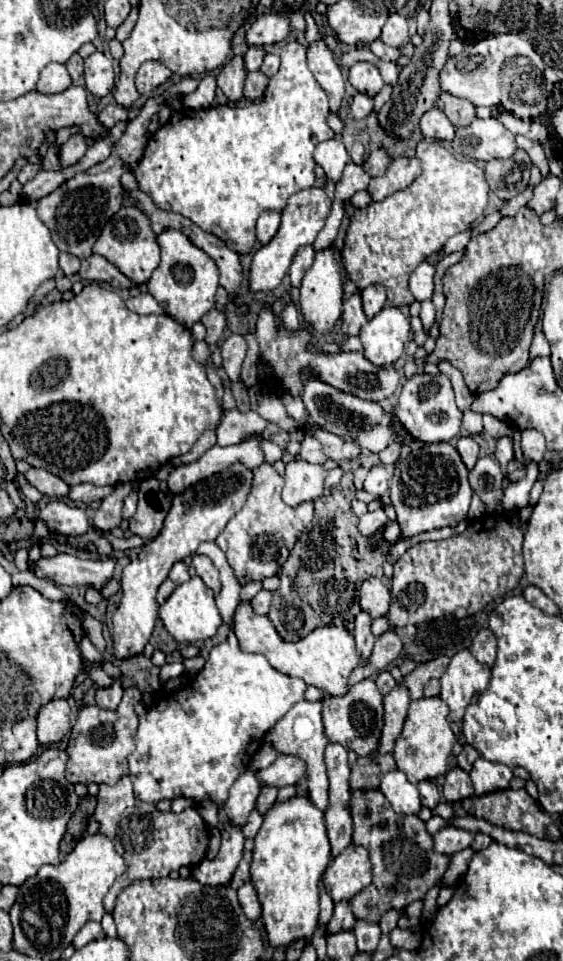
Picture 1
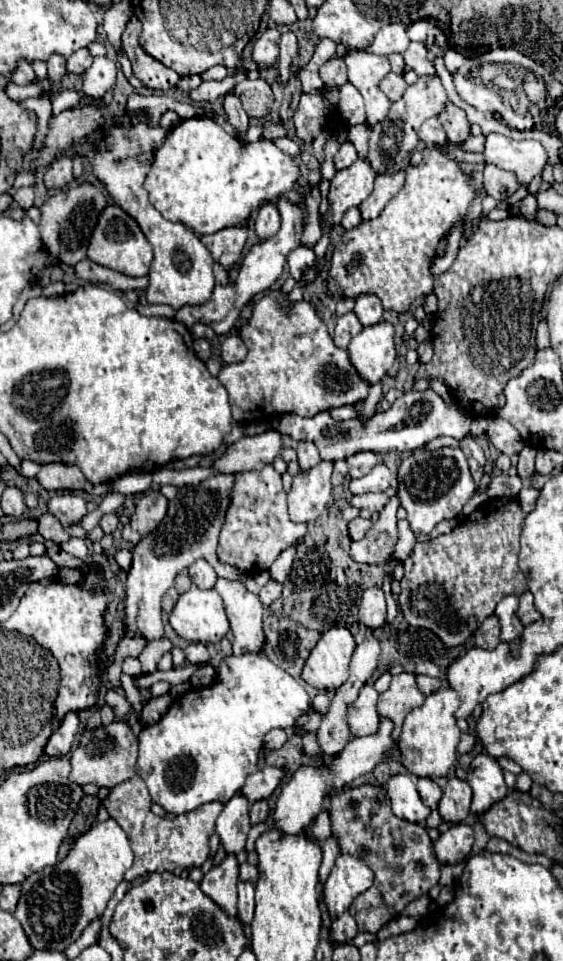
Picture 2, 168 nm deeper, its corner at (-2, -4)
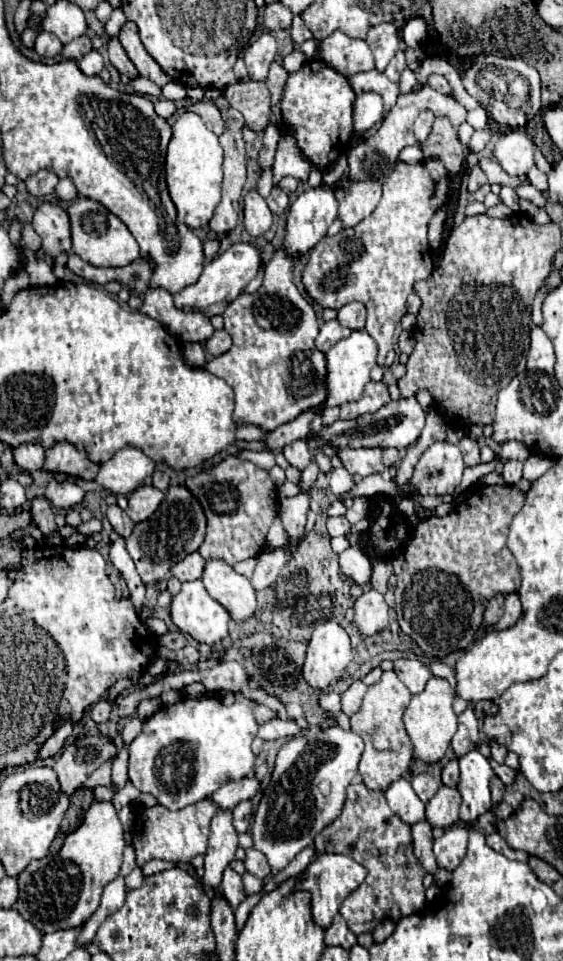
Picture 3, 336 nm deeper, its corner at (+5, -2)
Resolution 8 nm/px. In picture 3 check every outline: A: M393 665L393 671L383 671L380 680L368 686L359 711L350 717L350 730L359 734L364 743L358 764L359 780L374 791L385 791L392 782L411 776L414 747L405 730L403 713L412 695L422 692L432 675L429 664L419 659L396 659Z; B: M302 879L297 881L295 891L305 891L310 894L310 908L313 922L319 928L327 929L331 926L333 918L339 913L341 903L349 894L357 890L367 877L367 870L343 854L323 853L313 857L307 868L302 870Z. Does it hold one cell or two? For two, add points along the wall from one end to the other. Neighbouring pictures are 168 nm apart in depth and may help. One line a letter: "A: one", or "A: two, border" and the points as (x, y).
A: two, border (393, 670), (402, 683), (411, 695)
B: one

